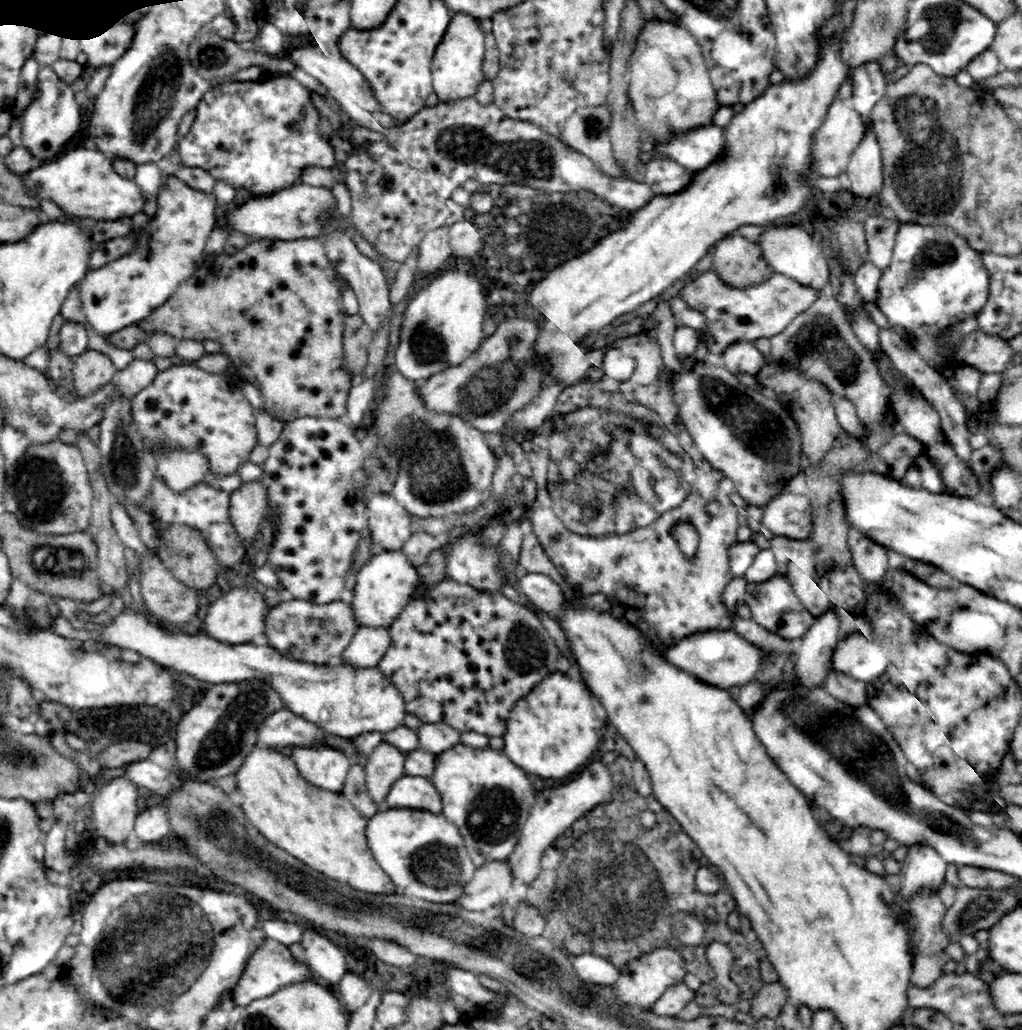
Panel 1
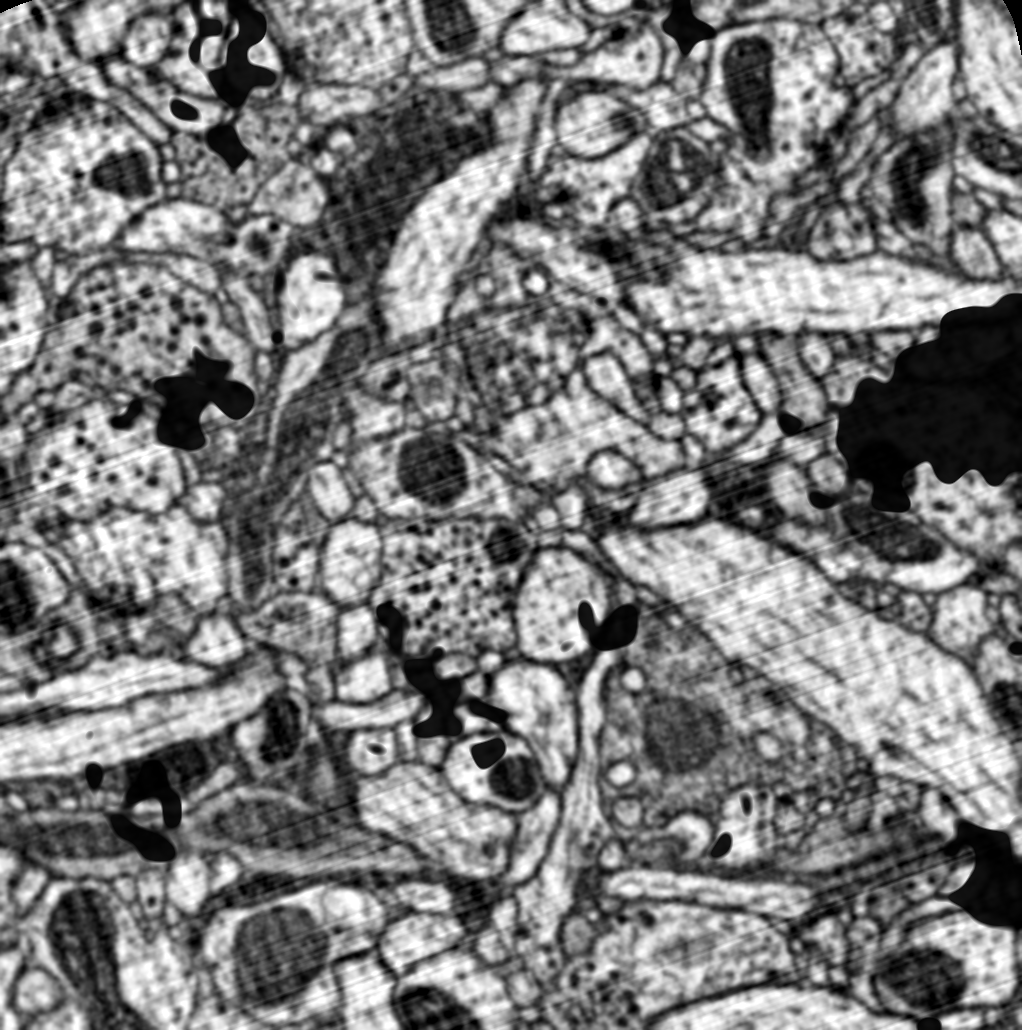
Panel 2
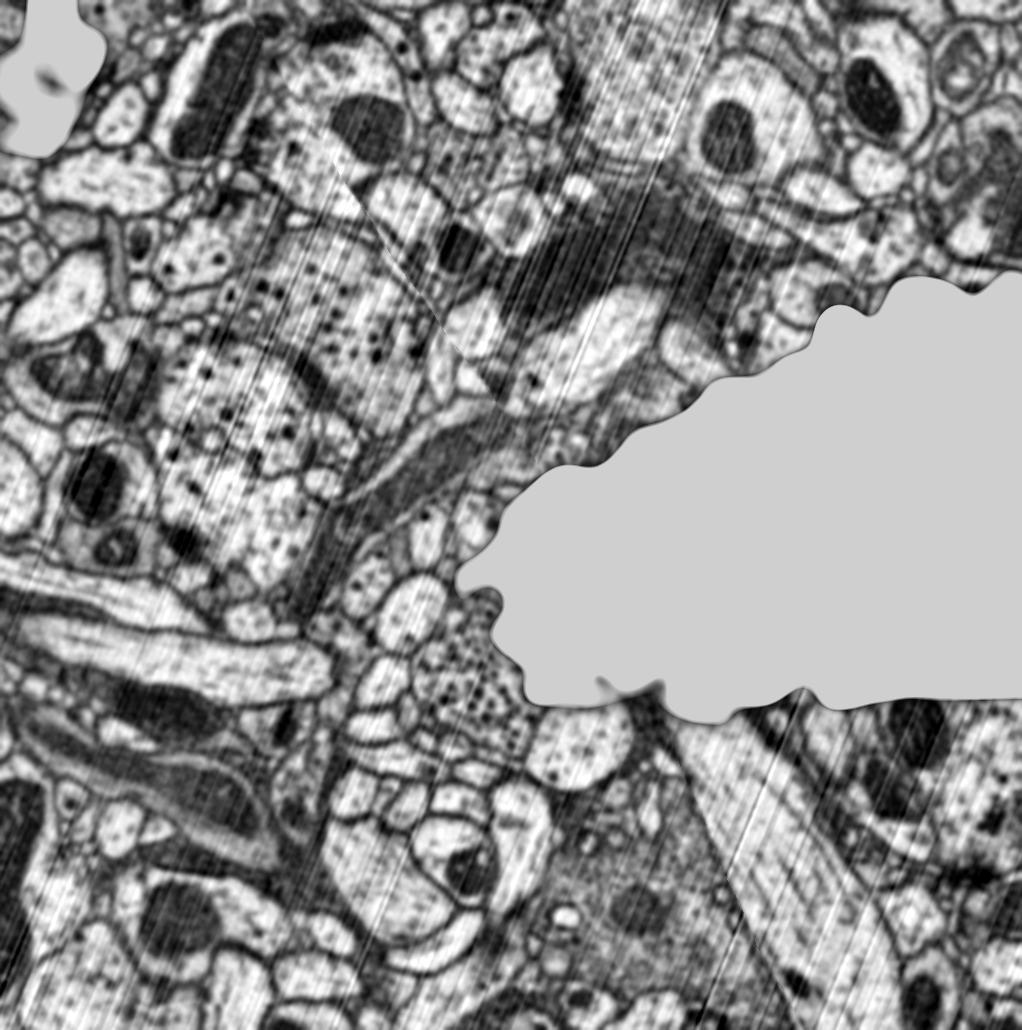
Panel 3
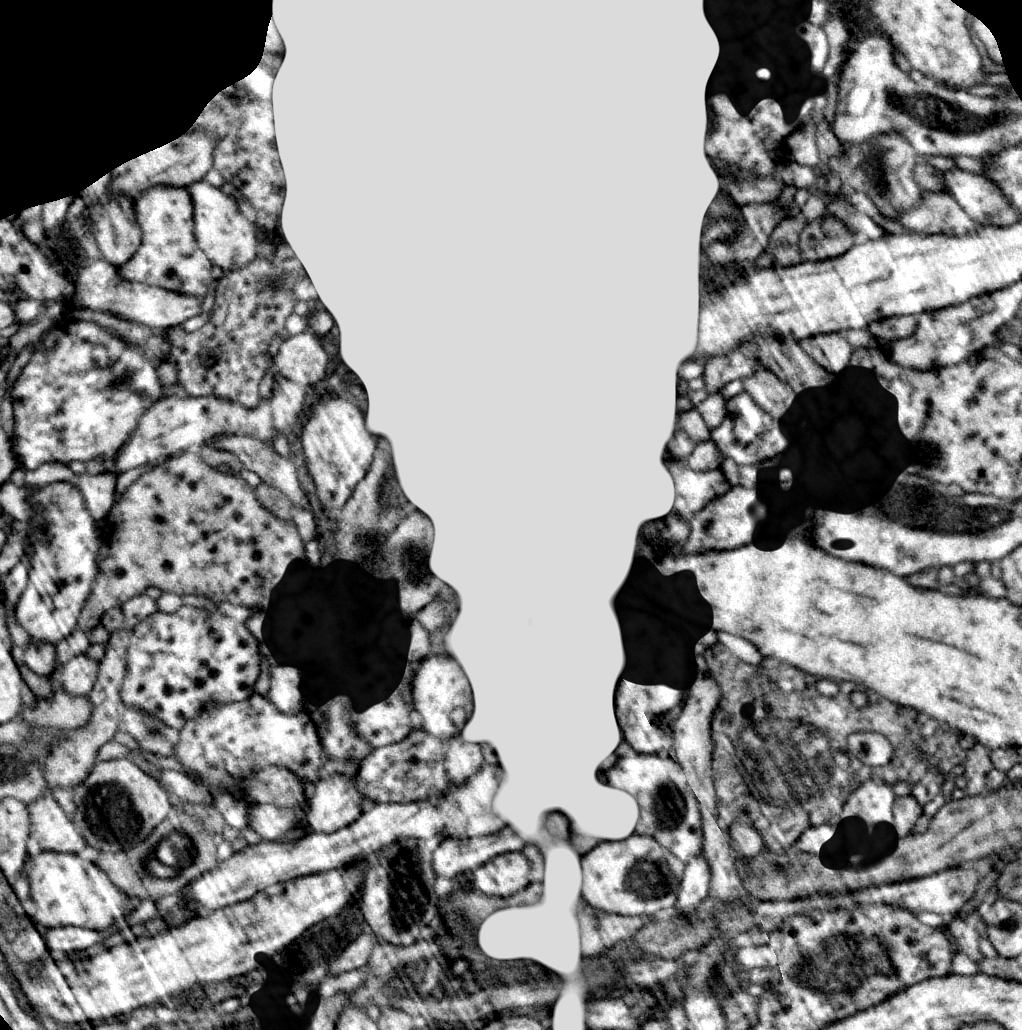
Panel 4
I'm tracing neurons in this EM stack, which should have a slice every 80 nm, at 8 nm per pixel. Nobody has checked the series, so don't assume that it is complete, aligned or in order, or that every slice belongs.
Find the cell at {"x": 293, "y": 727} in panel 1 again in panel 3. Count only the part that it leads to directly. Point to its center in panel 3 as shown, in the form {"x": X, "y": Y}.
{"x": 398, "y": 759}

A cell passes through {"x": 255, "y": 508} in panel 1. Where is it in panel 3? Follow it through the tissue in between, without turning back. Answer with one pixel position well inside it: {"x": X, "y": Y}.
{"x": 325, "y": 483}

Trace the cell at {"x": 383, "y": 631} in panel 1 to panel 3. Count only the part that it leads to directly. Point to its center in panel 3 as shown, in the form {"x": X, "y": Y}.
{"x": 386, "y": 681}

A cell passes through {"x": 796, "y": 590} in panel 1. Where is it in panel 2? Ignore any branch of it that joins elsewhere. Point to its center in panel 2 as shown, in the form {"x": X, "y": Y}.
{"x": 757, "y": 376}

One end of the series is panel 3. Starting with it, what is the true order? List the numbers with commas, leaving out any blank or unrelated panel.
3, 2, 4, 1

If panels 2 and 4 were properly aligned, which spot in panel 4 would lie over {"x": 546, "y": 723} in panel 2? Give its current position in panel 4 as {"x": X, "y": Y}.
{"x": 672, "y": 815}

